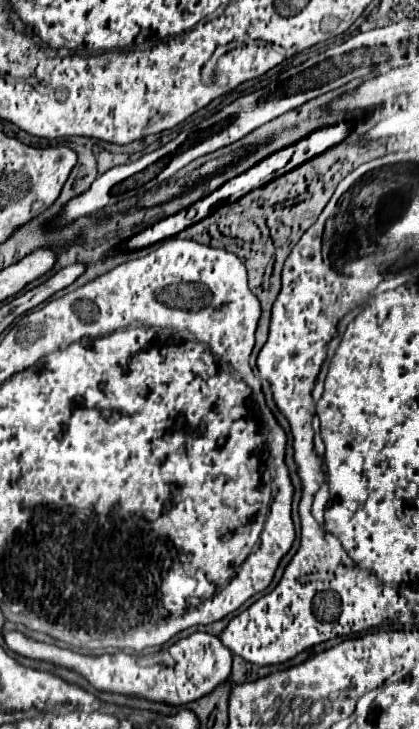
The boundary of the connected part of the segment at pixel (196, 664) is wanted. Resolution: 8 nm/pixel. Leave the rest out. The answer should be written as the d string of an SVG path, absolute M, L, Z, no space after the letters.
M6 632L6 646L26 658L32 660L42 660L50 662L60 668L74 670L76 674L84 676L96 690L100 692L112 692L112 694L124 694L124 696L134 696L134 698L144 698L150 702L166 702L170 706L184 706L188 702L198 700L198 696L204 696L214 690L220 682L224 682L230 676L232 668L232 652L216 638L204 632L196 632L188 638L178 640L174 646L170 646L170 656L174 660L174 666L164 666L156 664L152 668L138 666L136 658L124 654L124 652L114 652L114 654L104 654L104 656L84 656L66 648L58 648L54 644L44 644L44 642L34 642L20 632Z

